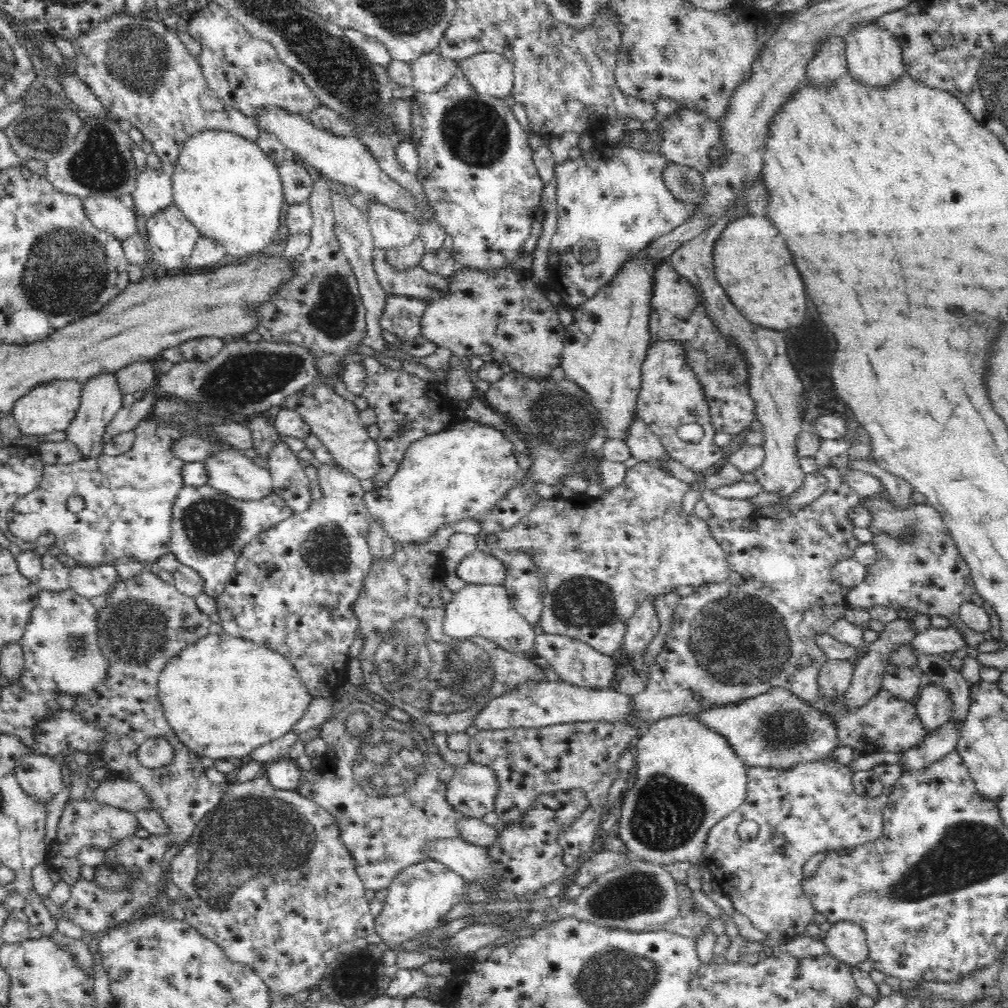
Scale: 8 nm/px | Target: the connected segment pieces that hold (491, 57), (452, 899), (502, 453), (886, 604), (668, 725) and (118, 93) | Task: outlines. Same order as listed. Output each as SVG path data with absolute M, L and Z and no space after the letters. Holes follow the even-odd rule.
M482 51L471 54L458 63L461 73L476 94L504 100L514 91L513 66L505 56Z
M422 860L399 870L387 888L387 898L375 924L376 934L388 948L398 950L404 942L422 936L432 928L445 926L447 922L444 916L464 900L464 886L462 875L434 860Z
M469 419L456 421L450 428L429 434L413 442L399 462L394 476L381 487L365 493L366 506L371 520L378 522L386 536L400 545L426 544L444 525L453 525L466 518L478 521L483 514L493 510L498 502L506 498L526 478L526 471L516 461L513 444L504 437L503 431Z
M885 493L866 497L863 506L872 518L869 530L877 553L874 562L867 567L866 578L845 596L849 607L868 610L904 608L912 610L916 615L924 614L929 619L944 616L950 626L964 635L966 646L973 648L985 641L1001 638L998 616L976 593L970 570L938 510L928 503L898 505ZM966 602L976 604L986 611L990 617L990 630L978 632L960 621L960 606Z
M680 714L668 716L659 719L653 726L650 726L641 732L633 744L633 752L635 756L636 781L630 790L626 790L621 805L621 817L618 820L618 831L615 833L618 838L624 842L625 846L631 853L638 854L646 858L648 863L656 863L660 865L669 865L684 861L703 863L702 849L708 834L708 831L719 820L722 820L727 814L734 812L744 801L747 795L747 765L738 758L736 751L730 746L728 739L716 729L709 728L700 718L694 714Z
M113 15L72 41L75 52L74 74L88 85L111 115L130 121L144 135L164 165L176 163L183 143L191 135L204 130L228 130L256 142L261 131L254 123L254 118L248 118L240 110L220 101L206 82L197 57L188 52L178 34L177 27L167 27L162 20L153 21L145 15Z

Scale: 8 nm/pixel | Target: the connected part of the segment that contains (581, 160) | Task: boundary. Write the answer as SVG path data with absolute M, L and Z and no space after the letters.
M620 144L615 145L615 147L618 147L618 156L614 154L612 149L608 154L593 149L592 152L582 153L578 158L572 158L572 160L567 159L555 169L555 175L558 176L556 198L558 199L557 207L559 216L557 230L550 237L550 246L546 249L548 251L549 281L551 282L552 290L560 295L561 304L574 308L590 300L596 294L596 291L602 288L616 274L619 266L622 266L622 263L626 262L627 258L630 258L631 255L638 254L640 250L646 248L656 238L672 232L674 228L678 228L680 224L684 224L694 214L694 208L691 204L678 202L666 188L662 180L662 171L664 171L668 162L664 161L664 158L660 157L658 152L650 153L647 150L634 150L633 148L624 147Z

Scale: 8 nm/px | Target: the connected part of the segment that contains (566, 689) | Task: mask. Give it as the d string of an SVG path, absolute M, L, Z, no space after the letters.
M530 679L491 698L471 719L470 732L542 728L568 722L622 722L630 720L631 697L614 689L592 690L560 680Z

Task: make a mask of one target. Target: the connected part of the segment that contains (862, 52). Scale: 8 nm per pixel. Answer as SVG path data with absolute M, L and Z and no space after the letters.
M872 22L862 24L856 31L843 38L848 74L860 84L870 88L884 89L896 84L905 73L905 66L898 41L886 30L878 29Z

